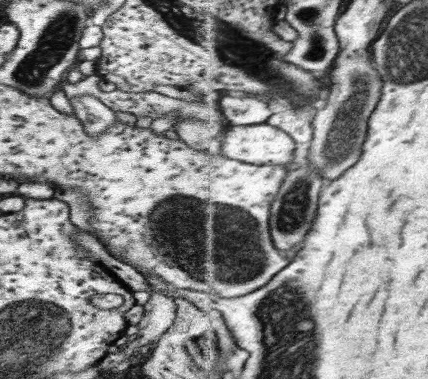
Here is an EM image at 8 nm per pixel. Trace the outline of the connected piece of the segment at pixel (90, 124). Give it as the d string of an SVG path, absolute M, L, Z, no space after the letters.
M77 95L68 98L68 101L73 114L84 125L85 133L91 137L99 135L115 122L113 111L93 95Z

